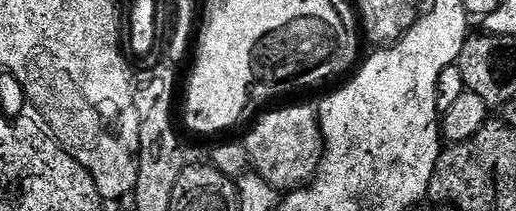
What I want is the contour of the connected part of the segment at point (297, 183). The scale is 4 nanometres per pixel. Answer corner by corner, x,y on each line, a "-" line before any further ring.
314,106
283,107
261,116
255,128
245,136
245,142
254,174
269,181
269,185
281,193
290,193
310,184
323,160
323,130
319,127

